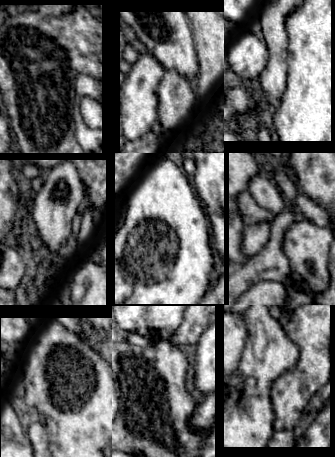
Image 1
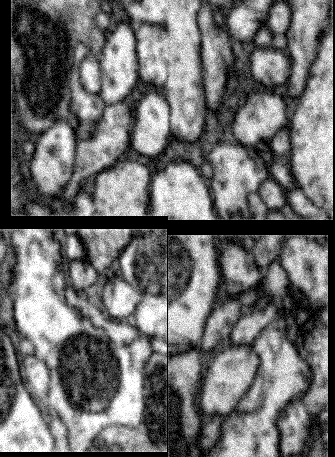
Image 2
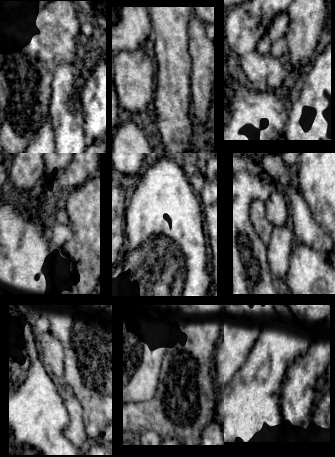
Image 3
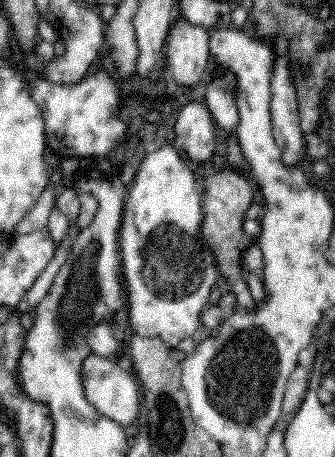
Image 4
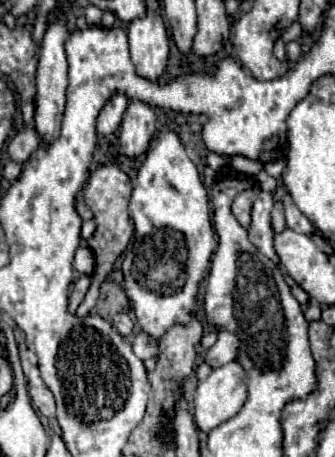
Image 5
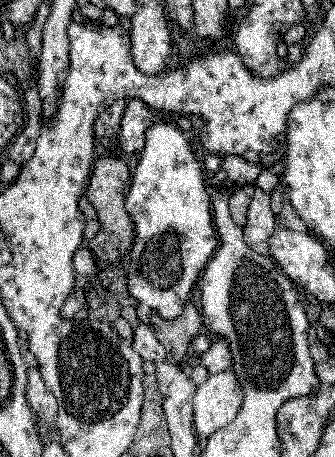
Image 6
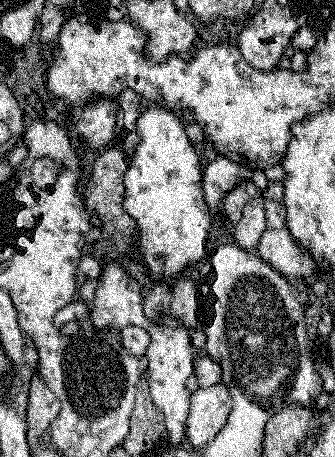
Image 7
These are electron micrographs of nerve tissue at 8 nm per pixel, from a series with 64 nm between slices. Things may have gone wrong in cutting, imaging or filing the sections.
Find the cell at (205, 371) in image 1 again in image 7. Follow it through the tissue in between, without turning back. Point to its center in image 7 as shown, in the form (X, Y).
(210, 408)

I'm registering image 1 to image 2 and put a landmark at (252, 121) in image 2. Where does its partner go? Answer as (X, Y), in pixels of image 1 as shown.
(229, 104)

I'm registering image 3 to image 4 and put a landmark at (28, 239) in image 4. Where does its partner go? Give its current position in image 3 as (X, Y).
(310, 259)

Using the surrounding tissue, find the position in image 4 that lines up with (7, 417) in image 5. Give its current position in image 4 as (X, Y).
(327, 417)

